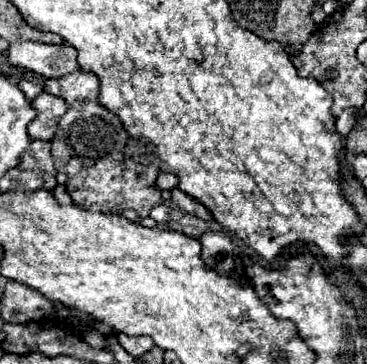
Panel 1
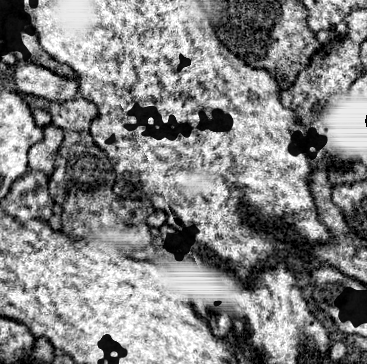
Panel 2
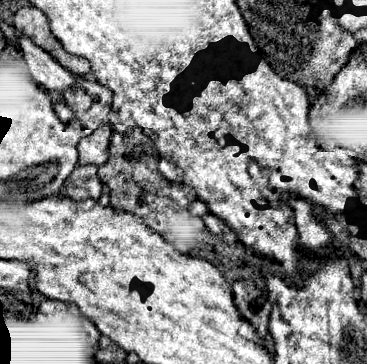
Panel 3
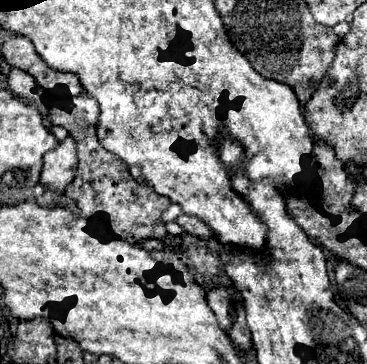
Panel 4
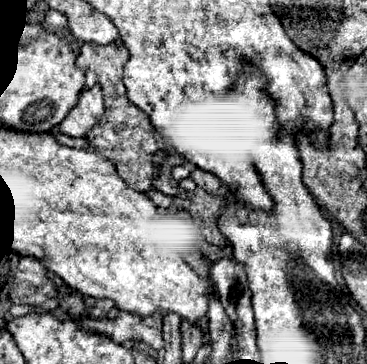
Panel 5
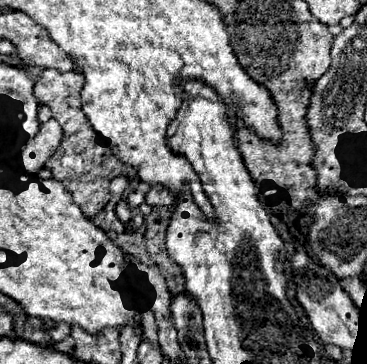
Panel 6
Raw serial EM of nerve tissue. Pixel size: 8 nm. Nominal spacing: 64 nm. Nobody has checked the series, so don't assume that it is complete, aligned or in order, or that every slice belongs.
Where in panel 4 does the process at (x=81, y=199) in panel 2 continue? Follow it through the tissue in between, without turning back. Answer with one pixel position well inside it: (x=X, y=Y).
(x=103, y=190)

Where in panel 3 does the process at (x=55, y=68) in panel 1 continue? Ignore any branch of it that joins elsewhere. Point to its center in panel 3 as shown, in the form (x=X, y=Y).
(x=45, y=72)

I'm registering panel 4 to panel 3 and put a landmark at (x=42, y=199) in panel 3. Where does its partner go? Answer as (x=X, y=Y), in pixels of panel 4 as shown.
(x=9, y=212)

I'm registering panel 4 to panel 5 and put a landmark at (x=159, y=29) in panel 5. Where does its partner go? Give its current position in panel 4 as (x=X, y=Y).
(x=125, y=77)

